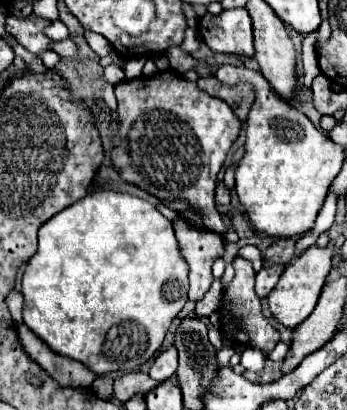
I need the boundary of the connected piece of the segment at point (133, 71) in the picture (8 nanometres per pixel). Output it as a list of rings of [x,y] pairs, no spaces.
[[[134,58],[130,60],[126,66],[124,66],[124,74],[126,74],[126,80],[134,80],[142,74],[142,66],[144,66],[146,58]]]

